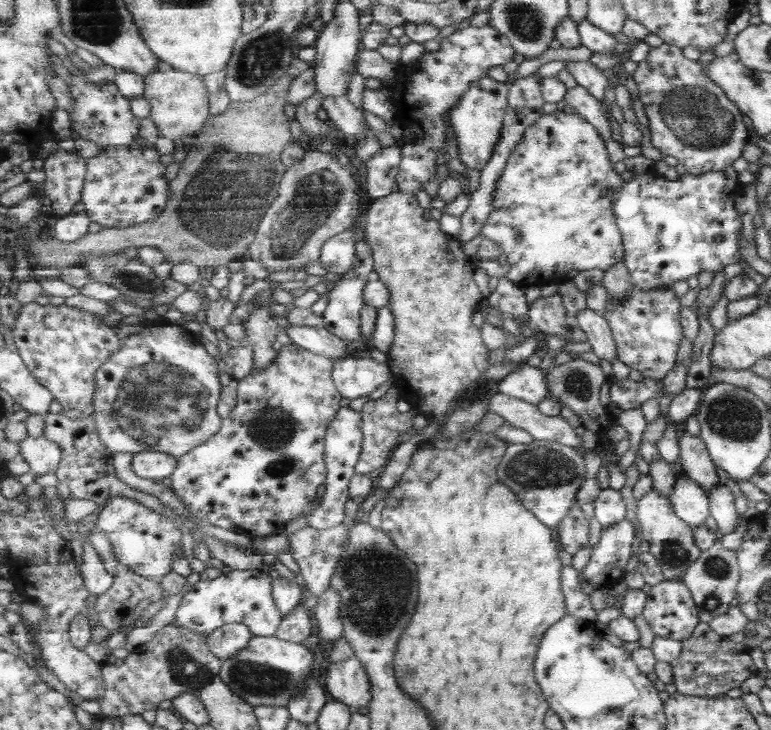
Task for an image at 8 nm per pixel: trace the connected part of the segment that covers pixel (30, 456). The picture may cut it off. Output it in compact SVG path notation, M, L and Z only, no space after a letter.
M28 436L20 442L20 446L22 456L29 462L31 470L37 476L57 473L60 470L60 464L64 462L62 447L46 436L42 438Z

